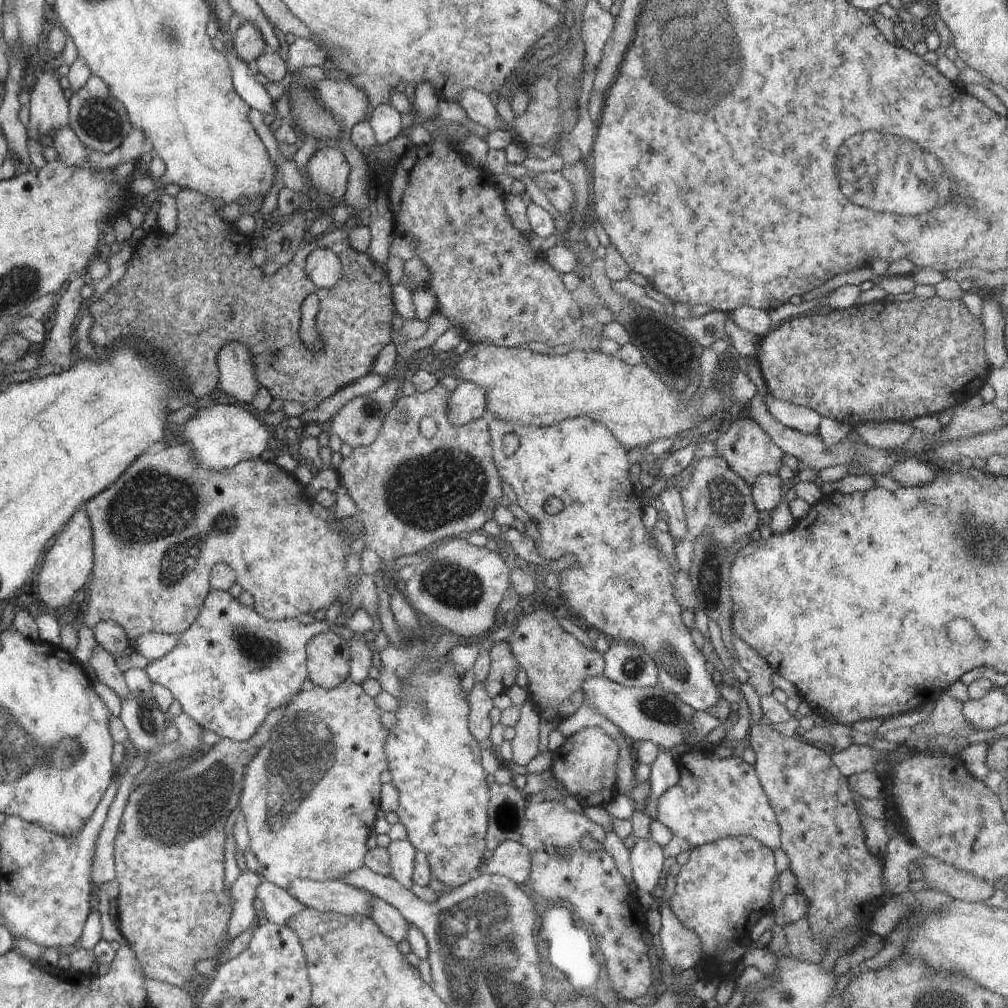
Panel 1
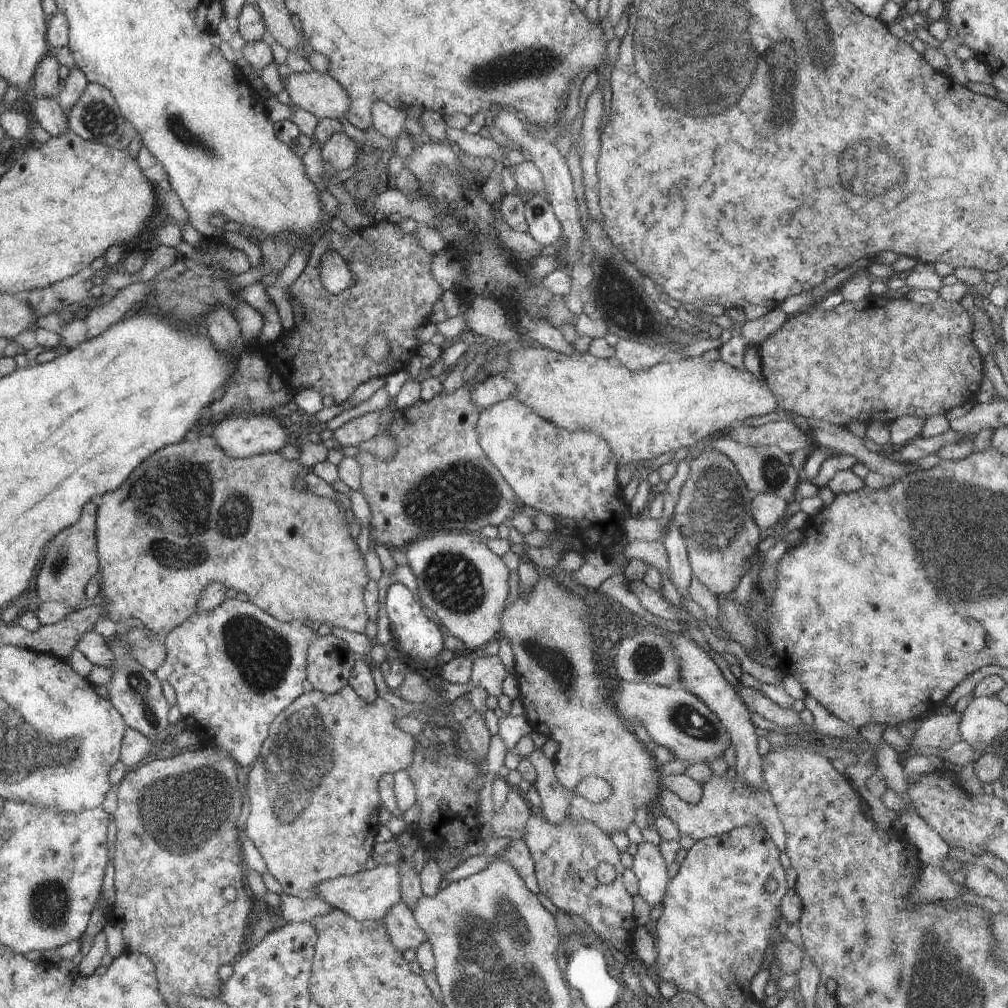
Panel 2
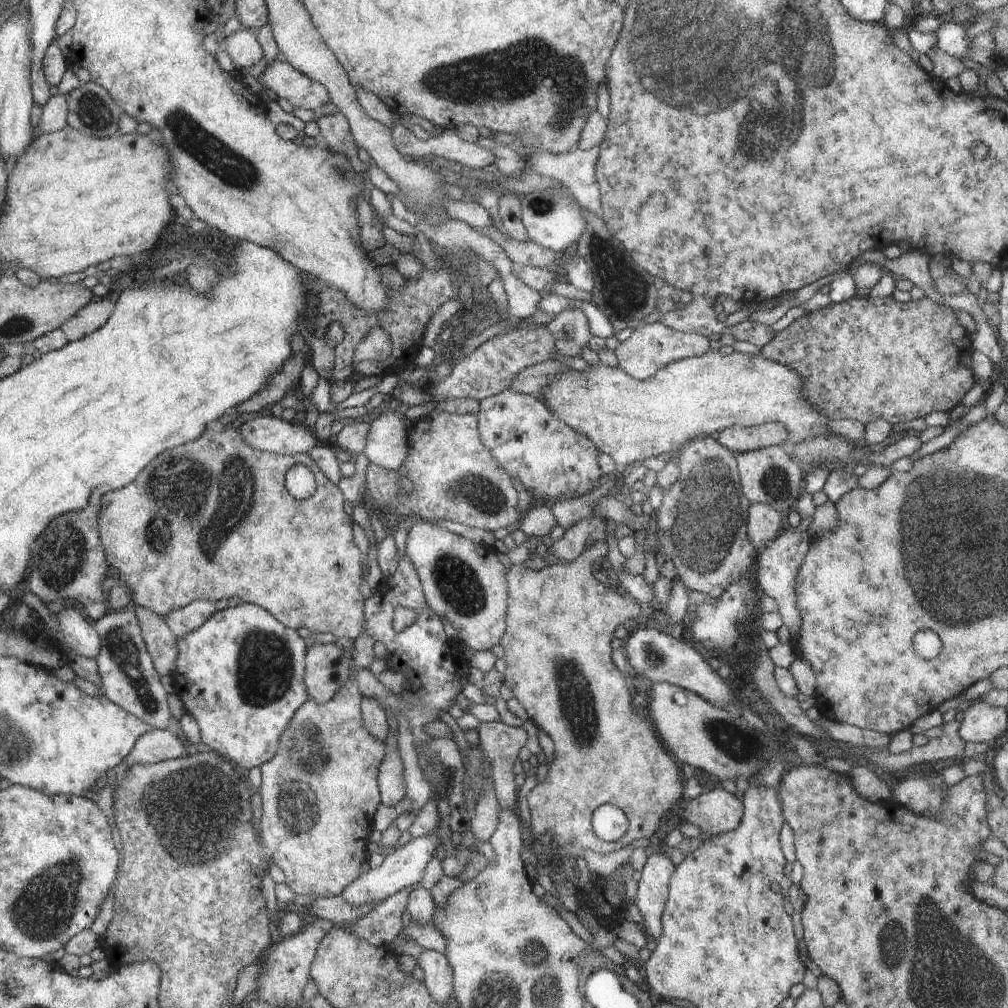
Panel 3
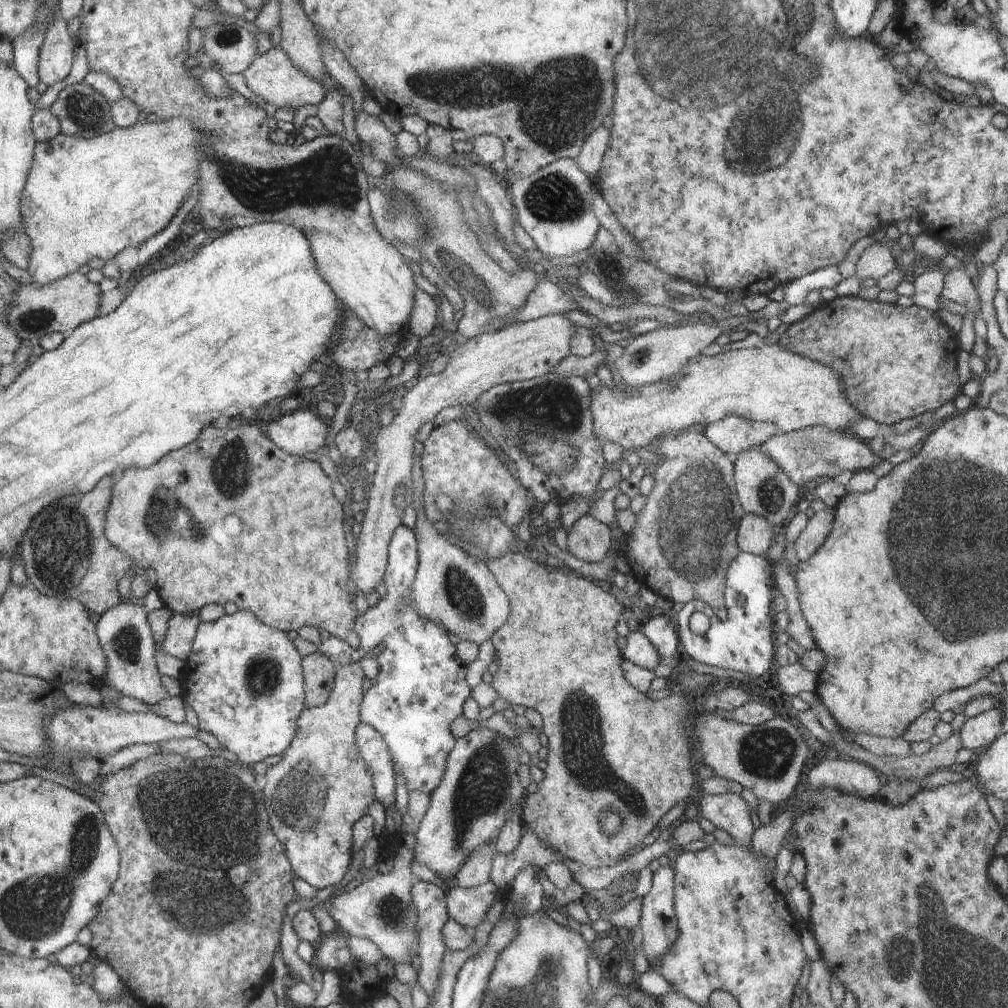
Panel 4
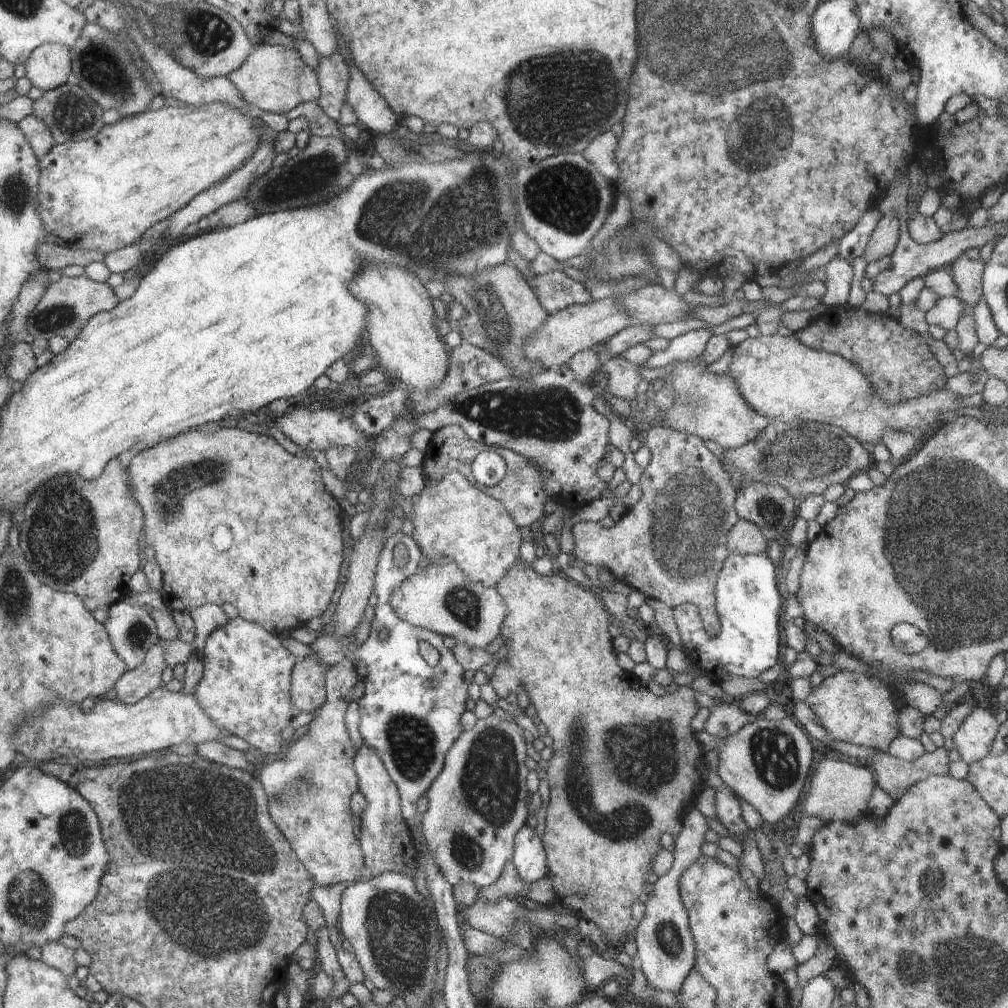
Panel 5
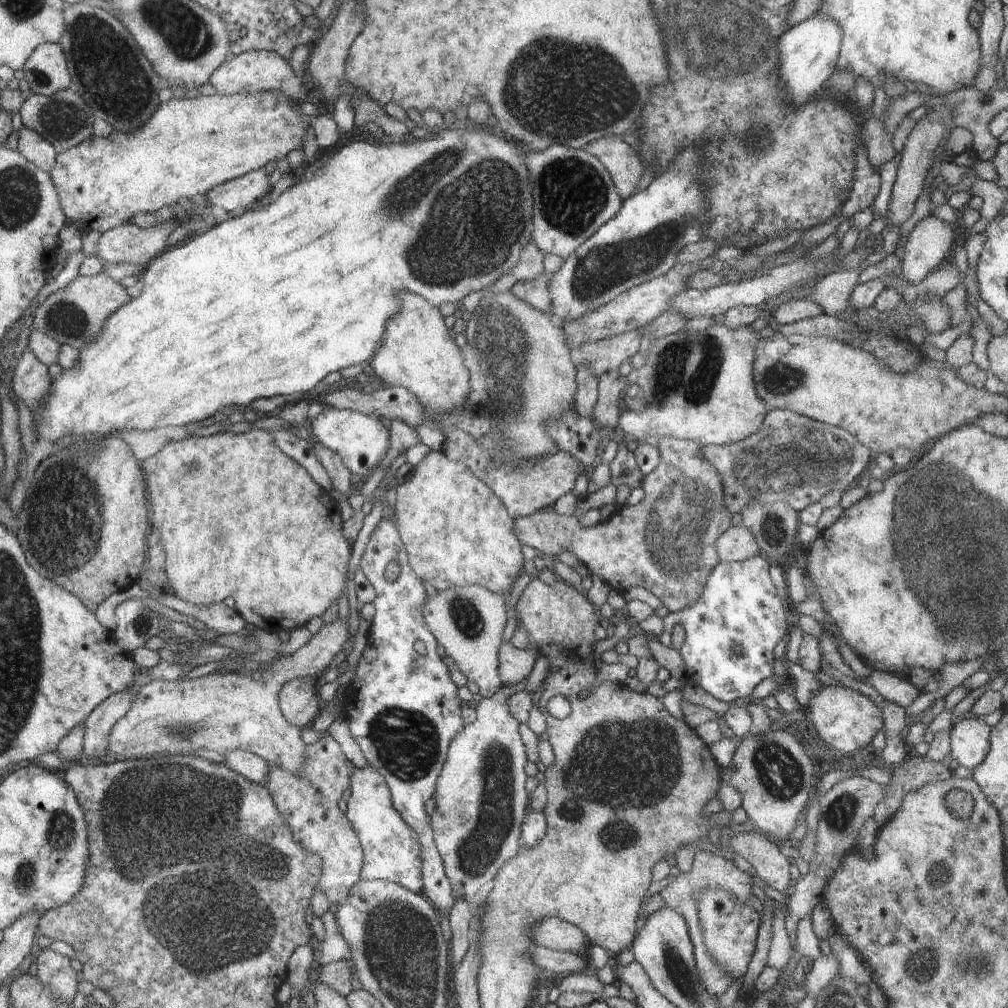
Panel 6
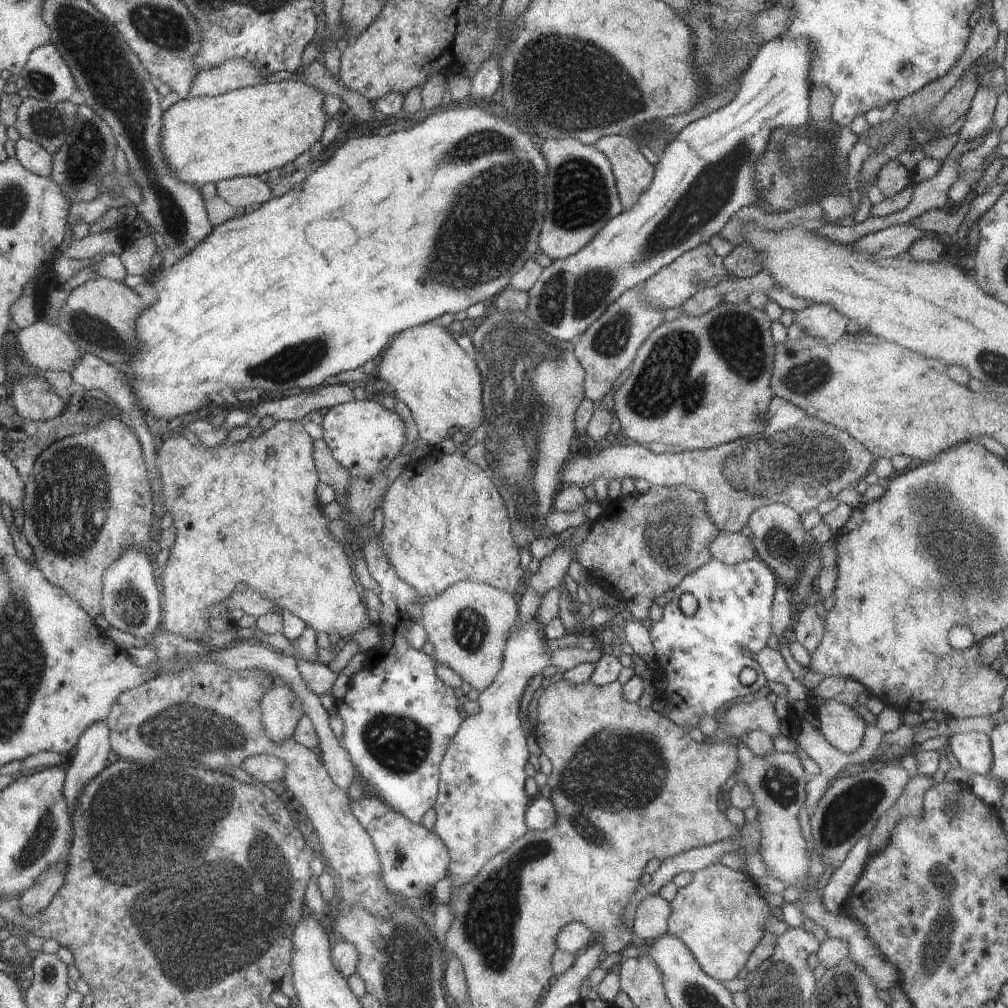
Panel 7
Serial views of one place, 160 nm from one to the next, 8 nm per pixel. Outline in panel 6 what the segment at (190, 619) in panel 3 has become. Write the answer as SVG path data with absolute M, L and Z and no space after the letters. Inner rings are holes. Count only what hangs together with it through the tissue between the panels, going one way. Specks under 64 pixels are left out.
M138 671L133 678L131 687L108 696L86 719L83 740L83 758L86 761L103 759L107 752L107 736L117 720L130 710L138 691L152 680L144 671Z

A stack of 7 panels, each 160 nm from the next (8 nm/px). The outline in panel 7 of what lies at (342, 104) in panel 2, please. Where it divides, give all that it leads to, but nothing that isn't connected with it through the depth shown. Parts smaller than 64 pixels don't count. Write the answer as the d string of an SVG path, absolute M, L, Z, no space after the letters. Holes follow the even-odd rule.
M244 58L196 74L190 86L189 97L216 97L230 91L262 84L264 77Z

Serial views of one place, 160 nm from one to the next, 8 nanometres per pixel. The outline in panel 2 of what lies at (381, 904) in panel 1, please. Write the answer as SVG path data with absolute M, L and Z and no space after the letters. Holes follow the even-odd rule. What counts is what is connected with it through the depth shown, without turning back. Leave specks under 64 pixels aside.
M402 900L390 908L382 919L382 923L393 945L402 952L416 950L420 943L427 940L412 911Z

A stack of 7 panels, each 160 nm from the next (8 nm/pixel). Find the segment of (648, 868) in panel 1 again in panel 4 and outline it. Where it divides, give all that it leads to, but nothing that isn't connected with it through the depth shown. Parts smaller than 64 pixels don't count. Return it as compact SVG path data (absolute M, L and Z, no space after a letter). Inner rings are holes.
M662 866L653 872L652 887L641 897L640 931L642 931L642 945L647 960L652 965L657 965L657 960L670 945L678 938L677 916L674 912L674 871L671 866Z

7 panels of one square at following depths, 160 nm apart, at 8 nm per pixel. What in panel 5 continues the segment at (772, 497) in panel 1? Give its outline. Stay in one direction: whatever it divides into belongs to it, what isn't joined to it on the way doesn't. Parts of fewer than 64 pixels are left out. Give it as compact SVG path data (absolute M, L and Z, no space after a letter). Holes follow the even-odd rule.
M739 518L728 533L727 548L731 554L762 554L768 551L768 545L761 528L744 519Z

